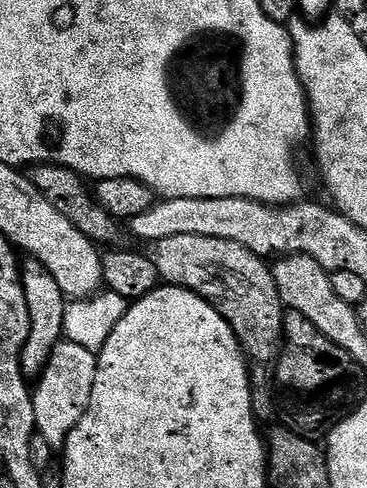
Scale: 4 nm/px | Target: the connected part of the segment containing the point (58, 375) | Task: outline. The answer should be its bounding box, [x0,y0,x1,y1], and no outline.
[32,341,97,448]

